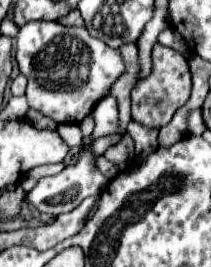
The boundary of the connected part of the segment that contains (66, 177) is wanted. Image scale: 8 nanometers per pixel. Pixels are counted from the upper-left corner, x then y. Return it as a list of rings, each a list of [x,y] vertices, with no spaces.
[[[84,153],[80,157],[80,161],[74,165],[74,167],[66,167],[62,173],[54,175],[54,177],[44,177],[40,179],[40,183],[28,193],[28,199],[36,205],[36,209],[40,213],[46,213],[46,215],[60,215],[60,213],[68,213],[72,211],[74,207],[78,207],[86,197],[90,195],[100,195],[102,187],[108,185],[108,179],[92,165],[94,157]]]

